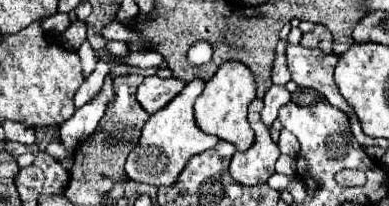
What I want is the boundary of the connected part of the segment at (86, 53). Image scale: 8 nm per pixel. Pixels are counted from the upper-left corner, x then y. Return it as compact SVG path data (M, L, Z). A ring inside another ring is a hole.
M83 42L81 48L77 50L79 52L79 58L81 58L81 64L83 64L83 76L89 78L89 74L95 70L95 64L97 64L97 58L95 58L95 52L91 48L89 42Z

